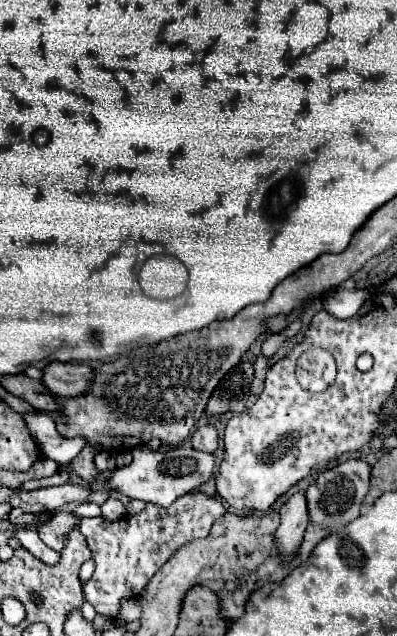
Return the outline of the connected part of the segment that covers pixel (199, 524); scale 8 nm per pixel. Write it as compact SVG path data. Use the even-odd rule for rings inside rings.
M189 492L177 498L169 508L147 504L143 512L115 522L109 522L101 516L83 518L79 530L87 538L95 562L93 576L81 584L85 600L95 608L97 614L115 620L121 600L137 598L145 590L145 584L149 584L157 570L173 556L173 552L177 552L183 544L209 536L211 526L215 520L225 516L225 512L227 508L221 500L207 496L205 492Z

